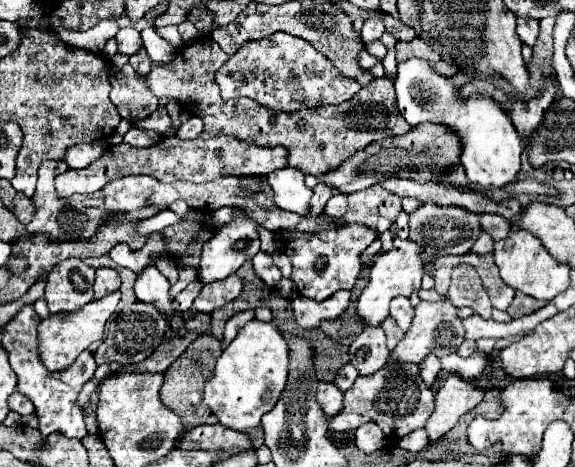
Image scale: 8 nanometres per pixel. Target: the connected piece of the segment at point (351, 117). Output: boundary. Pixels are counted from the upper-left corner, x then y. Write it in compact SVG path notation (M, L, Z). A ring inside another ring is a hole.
M207 36L197 38L191 46L185 46L177 50L175 60L171 66L153 66L151 74L145 78L149 88L155 92L157 98L173 98L177 100L189 114L199 116L205 124L201 138L215 138L215 136L235 136L255 142L257 146L285 146L289 150L289 166L299 168L303 174L311 174L315 178L321 178L325 172L337 168L343 160L351 158L353 152L367 148L371 142L391 138L391 136L403 136L411 130L411 126L401 118L395 102L395 90L393 82L389 78L375 78L369 86L361 88L349 102L343 102L339 106L319 106L319 108L305 108L297 112L273 112L259 102L251 98L237 98L237 100L223 100L219 94L219 86L215 82L215 72L229 60L229 56Z

